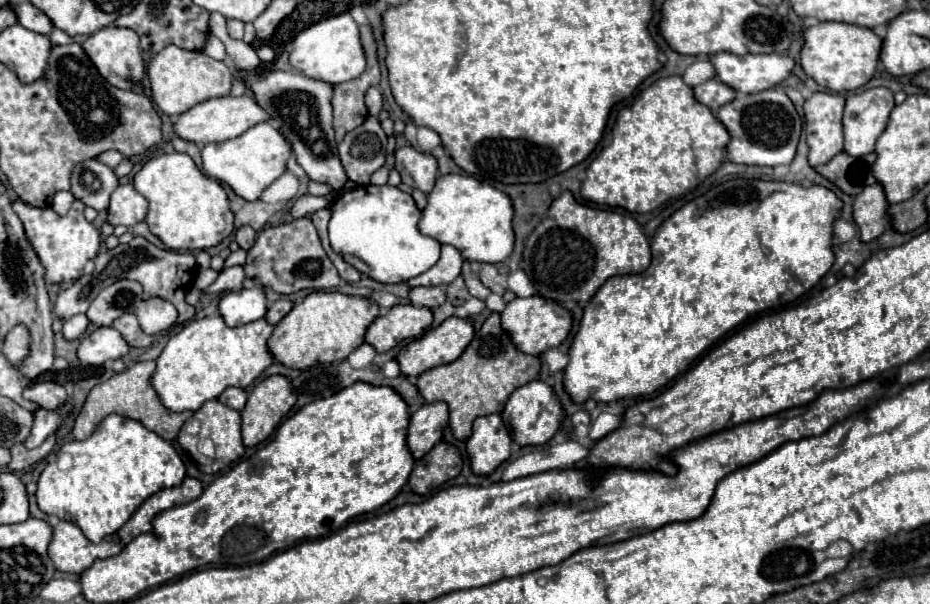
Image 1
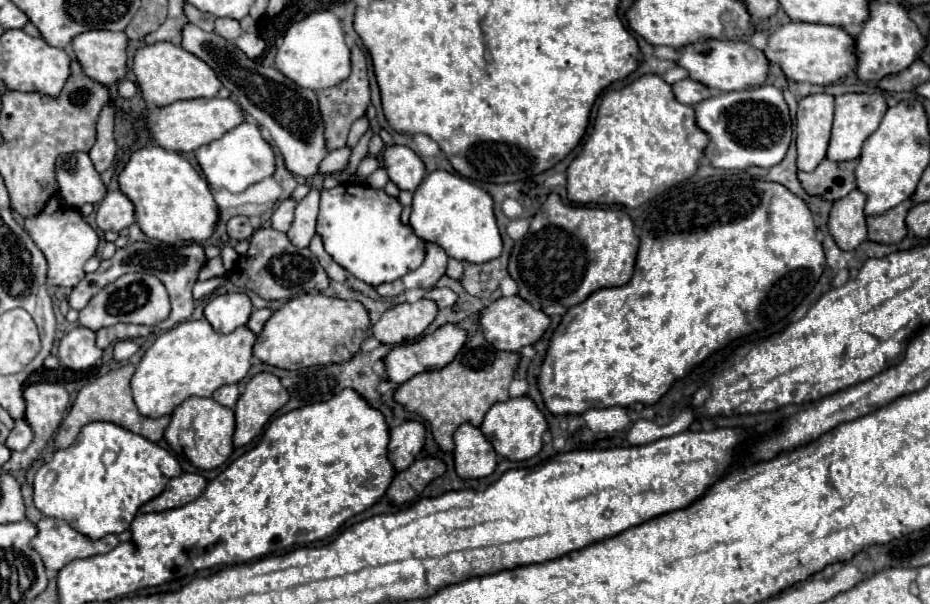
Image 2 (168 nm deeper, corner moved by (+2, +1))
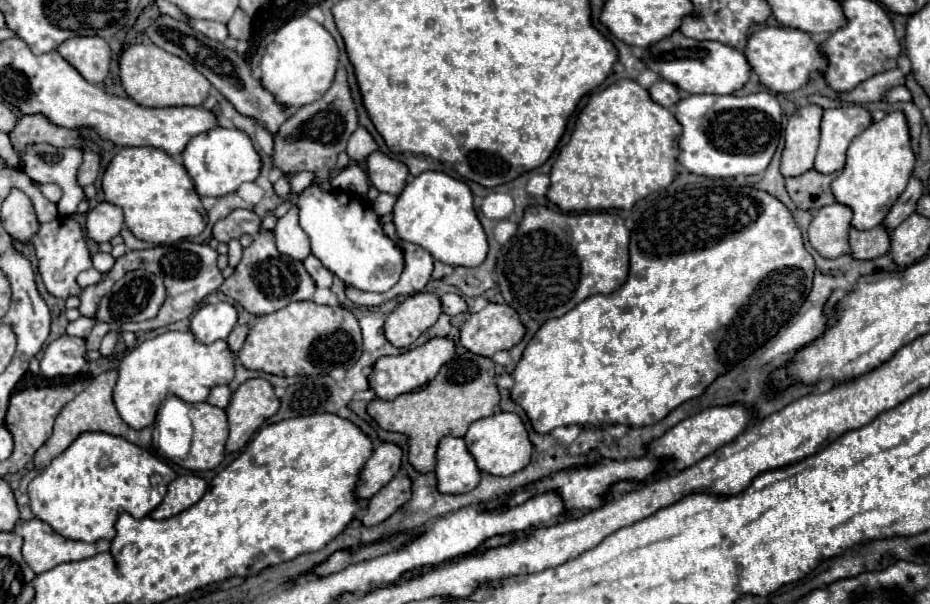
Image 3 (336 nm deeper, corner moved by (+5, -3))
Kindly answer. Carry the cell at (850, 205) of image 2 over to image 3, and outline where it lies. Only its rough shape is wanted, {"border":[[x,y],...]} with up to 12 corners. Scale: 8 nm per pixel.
{"border":[[852,208],[814,210],[810,244],[824,258],[850,252]]}

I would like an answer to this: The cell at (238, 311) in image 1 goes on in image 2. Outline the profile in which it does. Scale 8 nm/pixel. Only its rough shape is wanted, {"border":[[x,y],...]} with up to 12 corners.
{"border":[[243,292],[215,296],[203,310],[217,334],[245,326],[253,312]]}

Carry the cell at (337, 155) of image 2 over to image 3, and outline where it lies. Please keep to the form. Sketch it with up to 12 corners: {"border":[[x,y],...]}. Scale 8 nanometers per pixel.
{"border":[[314,172],[292,176],[292,192],[302,192],[316,182]]}

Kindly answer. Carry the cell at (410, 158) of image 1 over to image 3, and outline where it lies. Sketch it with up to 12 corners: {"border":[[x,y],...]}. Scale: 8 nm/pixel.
{"border":[[384,152],[366,158],[370,182],[398,196],[408,184],[408,166]]}

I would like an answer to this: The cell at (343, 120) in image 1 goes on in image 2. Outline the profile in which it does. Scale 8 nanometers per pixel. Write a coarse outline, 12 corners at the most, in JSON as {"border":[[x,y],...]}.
{"border":[[351,44],[351,74],[317,94],[327,150],[345,146],[369,106],[367,60]]}

